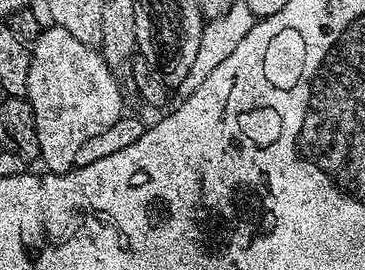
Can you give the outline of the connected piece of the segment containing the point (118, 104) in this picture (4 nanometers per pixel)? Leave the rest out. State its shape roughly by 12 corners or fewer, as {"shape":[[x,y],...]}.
{"shape":[[52,24],[30,46],[38,160],[74,163],[124,116],[98,48]]}

